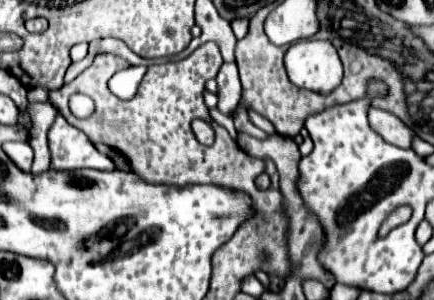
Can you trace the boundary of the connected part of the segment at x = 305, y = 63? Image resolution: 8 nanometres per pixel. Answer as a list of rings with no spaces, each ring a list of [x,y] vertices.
[[[303,40],[285,54],[287,76],[297,87],[320,94],[333,91],[343,78],[343,64],[333,44],[323,40]]]

